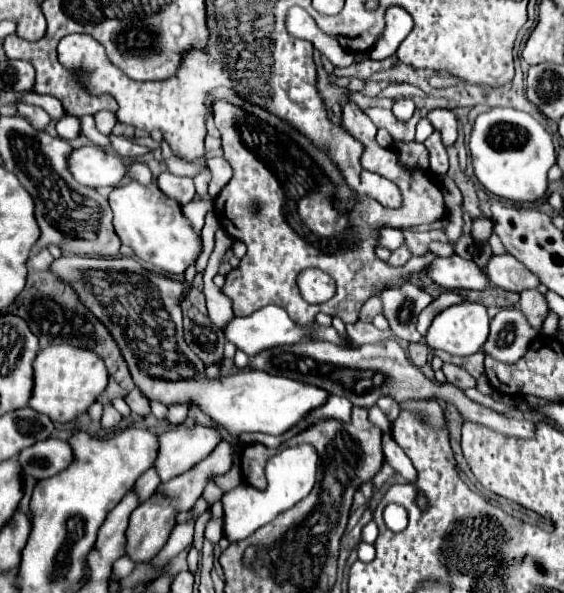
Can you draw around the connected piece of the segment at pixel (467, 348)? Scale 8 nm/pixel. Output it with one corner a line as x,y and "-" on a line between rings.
463,302
441,312
427,330
427,346
453,356
471,356
481,350
489,334
487,308
477,302

